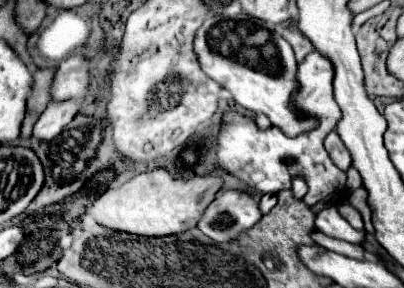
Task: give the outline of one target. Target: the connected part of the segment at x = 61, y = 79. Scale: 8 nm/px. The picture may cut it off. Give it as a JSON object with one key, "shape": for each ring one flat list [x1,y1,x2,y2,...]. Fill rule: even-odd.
{"shape":[[72,55,60,63,54,75,52,97,54,101,82,99,88,93,88,83,90,83,88,59,82,55]]}

